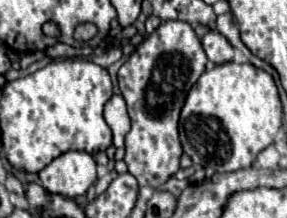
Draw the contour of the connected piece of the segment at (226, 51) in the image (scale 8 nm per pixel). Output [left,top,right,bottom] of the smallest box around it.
[202,29,234,65]

